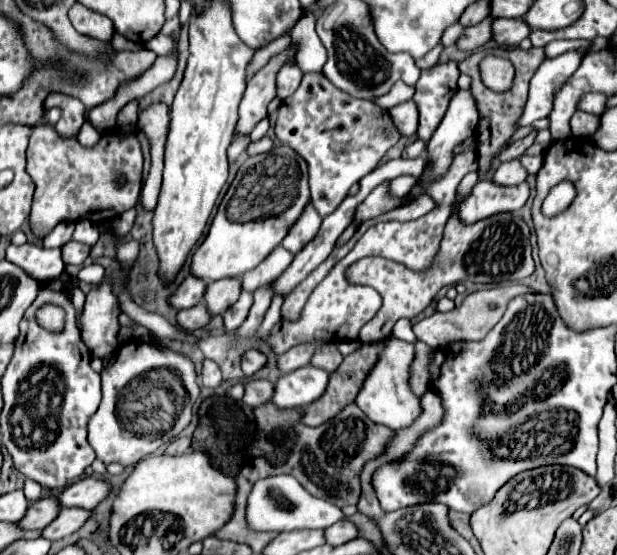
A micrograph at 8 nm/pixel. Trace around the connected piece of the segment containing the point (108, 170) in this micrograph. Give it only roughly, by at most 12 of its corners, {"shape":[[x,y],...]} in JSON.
{"shape":[[33,128],[29,216],[103,224],[135,208],[143,156],[135,134],[85,148]]}

